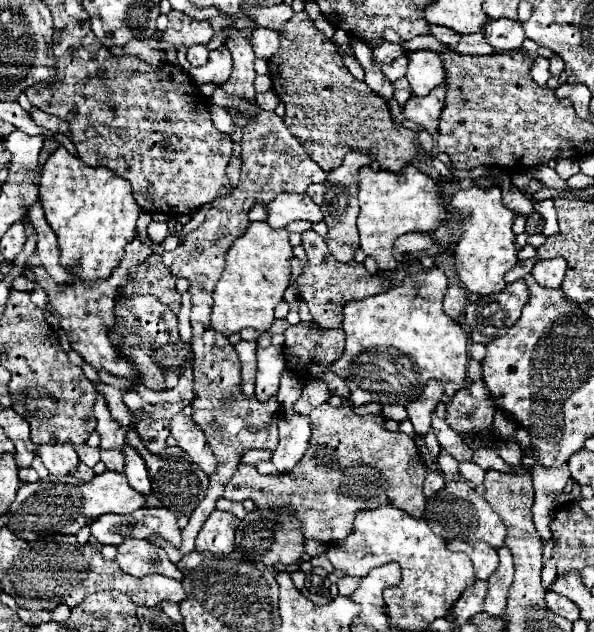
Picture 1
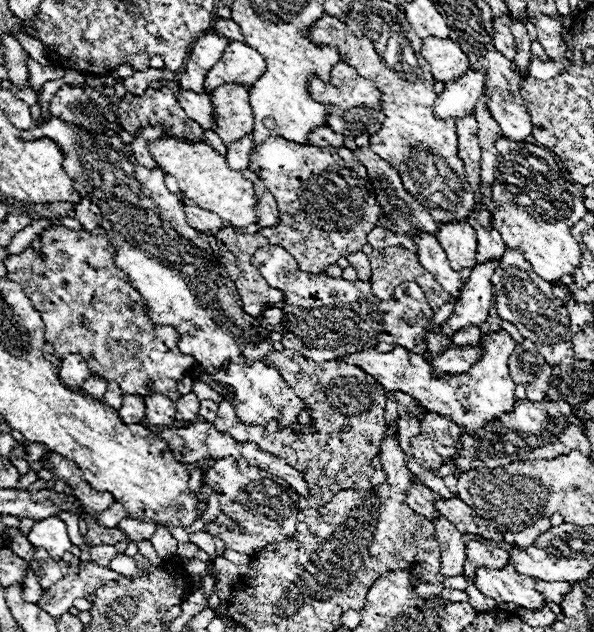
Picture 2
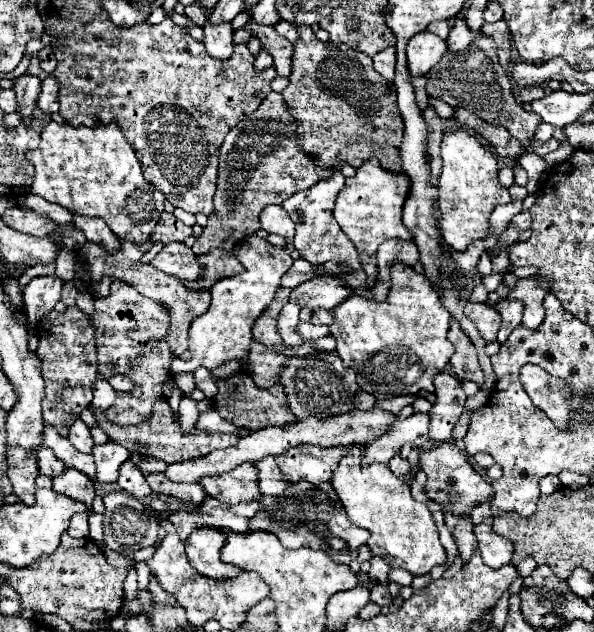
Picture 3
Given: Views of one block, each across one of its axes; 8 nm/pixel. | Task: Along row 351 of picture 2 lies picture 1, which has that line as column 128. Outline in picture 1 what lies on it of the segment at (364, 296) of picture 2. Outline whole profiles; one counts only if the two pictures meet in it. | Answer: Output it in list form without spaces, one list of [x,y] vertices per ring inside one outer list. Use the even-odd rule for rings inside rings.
[[[122,292],[114,304],[114,324],[108,330],[108,336],[120,356],[136,366],[140,384],[156,392],[166,390],[166,372],[152,360],[152,352],[156,348],[164,348],[164,344],[176,344],[176,340],[180,340],[178,316],[168,310],[166,304],[160,304],[160,300],[156,300],[154,296],[128,296],[126,292]]]

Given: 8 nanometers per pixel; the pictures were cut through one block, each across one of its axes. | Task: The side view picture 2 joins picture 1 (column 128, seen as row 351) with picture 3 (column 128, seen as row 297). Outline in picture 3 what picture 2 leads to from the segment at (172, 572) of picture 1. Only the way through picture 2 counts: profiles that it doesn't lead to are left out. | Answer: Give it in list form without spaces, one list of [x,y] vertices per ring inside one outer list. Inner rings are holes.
[[[110,492],[104,496],[104,506],[104,544],[108,548],[132,558],[136,550],[154,546],[158,540],[158,520],[140,500],[126,492]]]

